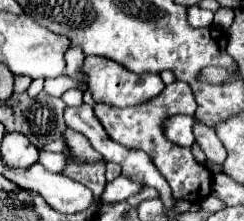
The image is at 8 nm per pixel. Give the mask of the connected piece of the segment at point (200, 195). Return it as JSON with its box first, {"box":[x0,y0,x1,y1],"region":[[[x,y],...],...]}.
{"box":[95,81,211,203],"region":[[[175,81],[175,83],[167,85],[163,89],[163,93],[159,93],[159,97],[153,97],[151,101],[145,101],[143,105],[115,107],[115,105],[107,105],[107,103],[99,101],[99,103],[95,103],[95,117],[99,119],[99,123],[105,127],[107,135],[115,143],[119,143],[127,149],[141,149],[151,157],[155,167],[161,171],[161,175],[171,185],[175,199],[201,203],[205,197],[211,195],[211,171],[205,165],[195,161],[191,149],[185,149],[185,147],[179,147],[179,145],[167,141],[161,131],[163,119],[177,115],[177,113],[193,115],[195,109],[197,109],[197,103],[193,99],[191,87],[183,81]]]}

